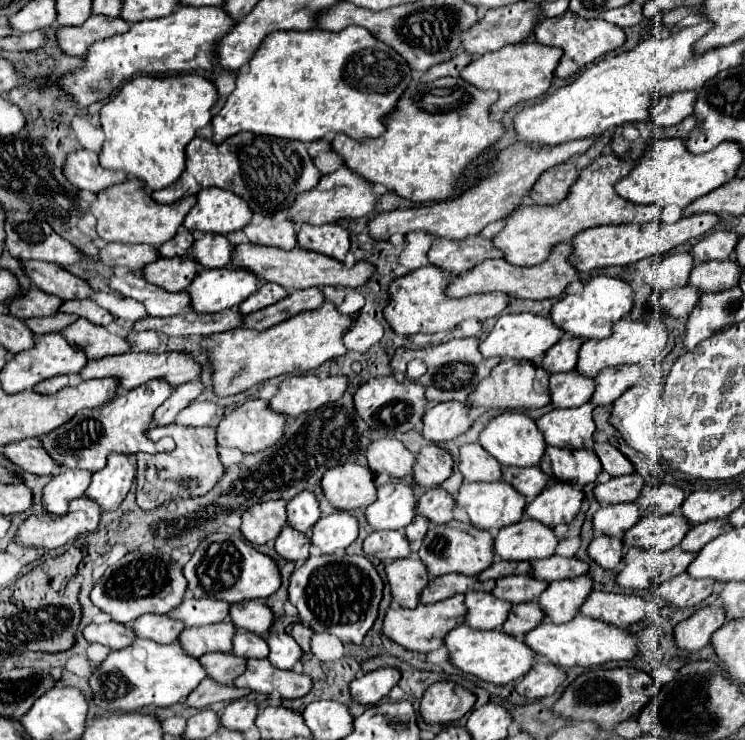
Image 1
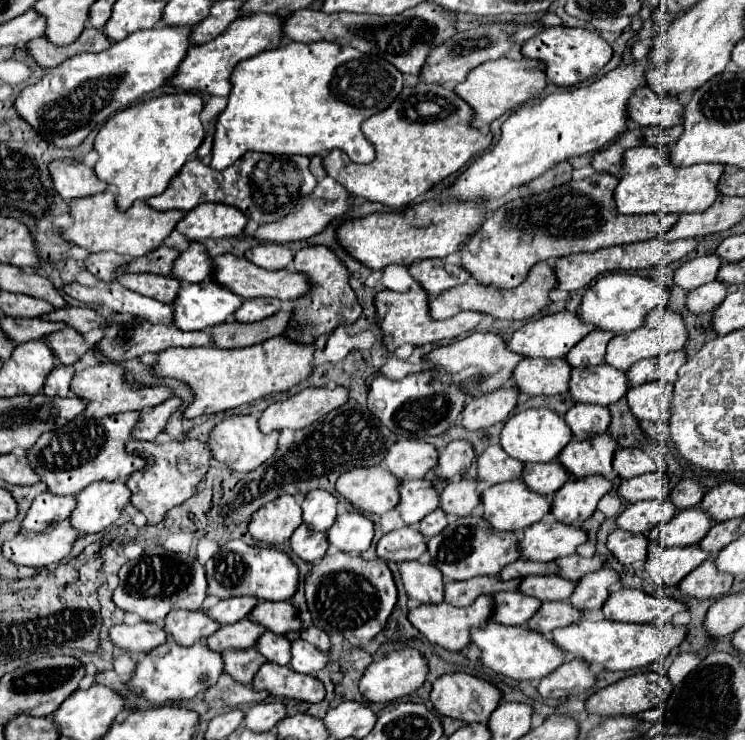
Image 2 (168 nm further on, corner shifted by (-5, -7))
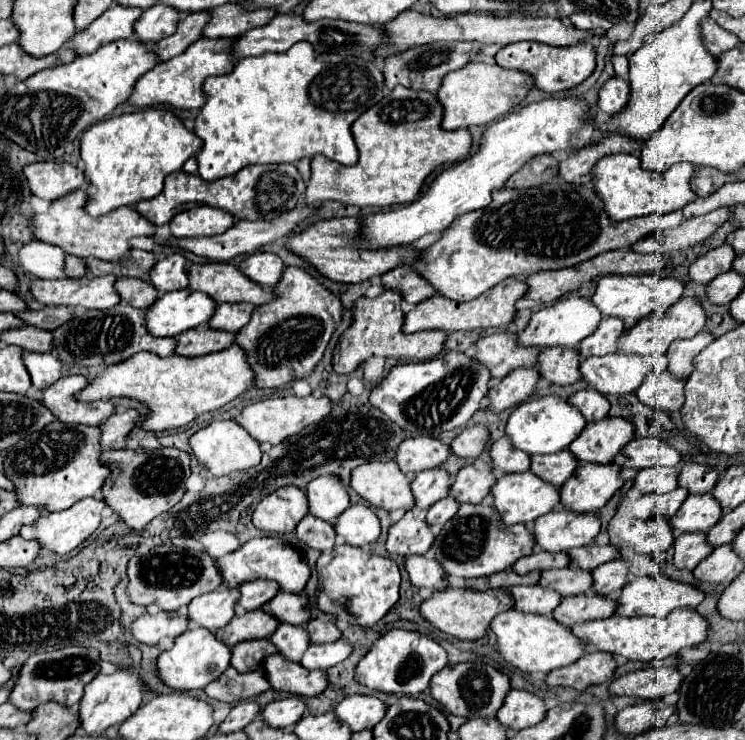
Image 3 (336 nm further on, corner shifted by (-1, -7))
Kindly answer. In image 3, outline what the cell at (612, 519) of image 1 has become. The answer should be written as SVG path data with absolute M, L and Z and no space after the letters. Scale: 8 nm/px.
M677 487L675 491L657 495L657 493L649 493L643 495L641 499L637 499L633 503L633 513L639 519L657 519L657 517L673 517L681 503L687 499L689 491L685 487Z

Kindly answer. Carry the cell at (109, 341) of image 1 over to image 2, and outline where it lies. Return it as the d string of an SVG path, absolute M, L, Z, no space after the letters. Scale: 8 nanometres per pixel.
M65 327L63 331L57 331L55 335L47 337L47 345L55 351L55 357L63 365L77 363L87 351L93 351L93 345L85 341L81 333L77 333L71 327Z

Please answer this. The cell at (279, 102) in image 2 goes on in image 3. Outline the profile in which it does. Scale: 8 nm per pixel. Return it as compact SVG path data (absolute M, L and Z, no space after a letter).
M295 43L279 55L267 53L239 59L231 73L211 77L203 83L207 101L195 119L195 135L203 139L203 149L197 153L197 173L205 181L217 181L235 175L247 165L295 163L313 155L325 155L341 165L355 165L359 155L351 137L351 123L383 99L383 87L383 73L375 61L353 55L315 55L309 43Z

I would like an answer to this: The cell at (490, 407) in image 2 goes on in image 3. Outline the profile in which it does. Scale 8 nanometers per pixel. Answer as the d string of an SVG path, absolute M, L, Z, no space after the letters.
M519 367L511 371L507 377L499 381L499 385L491 387L487 395L491 401L489 409L503 411L503 409L509 409L527 401L533 395L533 389L539 379L541 375L535 367Z

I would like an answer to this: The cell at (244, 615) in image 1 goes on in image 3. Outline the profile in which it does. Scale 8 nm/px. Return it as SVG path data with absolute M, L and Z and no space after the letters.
M281 591L263 607L269 615L275 615L281 623L291 623L291 625L307 625L311 619L311 603L309 597L303 593L285 593Z

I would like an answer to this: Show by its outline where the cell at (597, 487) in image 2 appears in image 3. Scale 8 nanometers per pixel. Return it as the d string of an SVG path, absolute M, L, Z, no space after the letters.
M583 463L561 487L561 503L575 513L595 513L621 487L621 469L615 463Z

